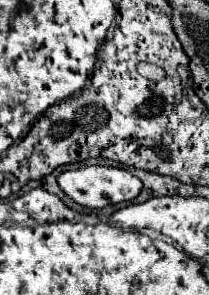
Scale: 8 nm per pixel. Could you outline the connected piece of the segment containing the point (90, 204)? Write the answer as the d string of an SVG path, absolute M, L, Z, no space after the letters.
M84 166L78 170L68 170L58 176L58 184L66 196L70 196L76 204L86 208L104 208L110 204L120 204L134 200L140 190L142 182L124 168L110 168L110 166Z

